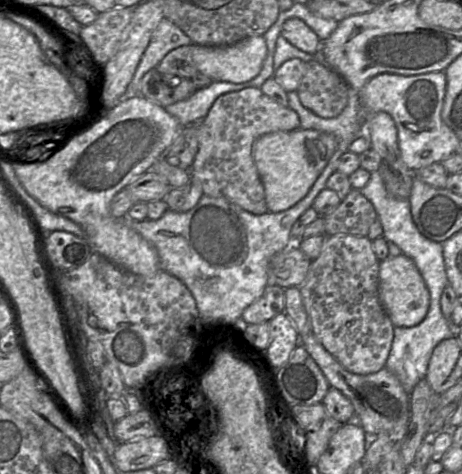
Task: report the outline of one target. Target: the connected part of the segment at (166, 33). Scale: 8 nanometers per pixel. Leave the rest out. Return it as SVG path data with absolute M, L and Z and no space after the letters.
M164 17L151 36L149 45L128 86L128 94L140 94L142 77L150 69L155 68L166 54L180 46L192 43L192 40L175 23Z

